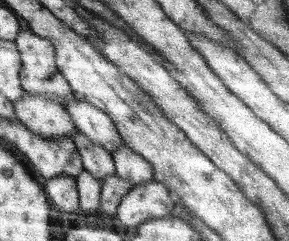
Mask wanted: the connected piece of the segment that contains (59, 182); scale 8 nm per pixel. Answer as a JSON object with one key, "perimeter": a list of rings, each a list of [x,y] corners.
{"perimeter":[[[58,174],[46,183],[46,194],[50,201],[64,214],[72,214],[79,210],[79,192],[74,178],[68,174]]]}

